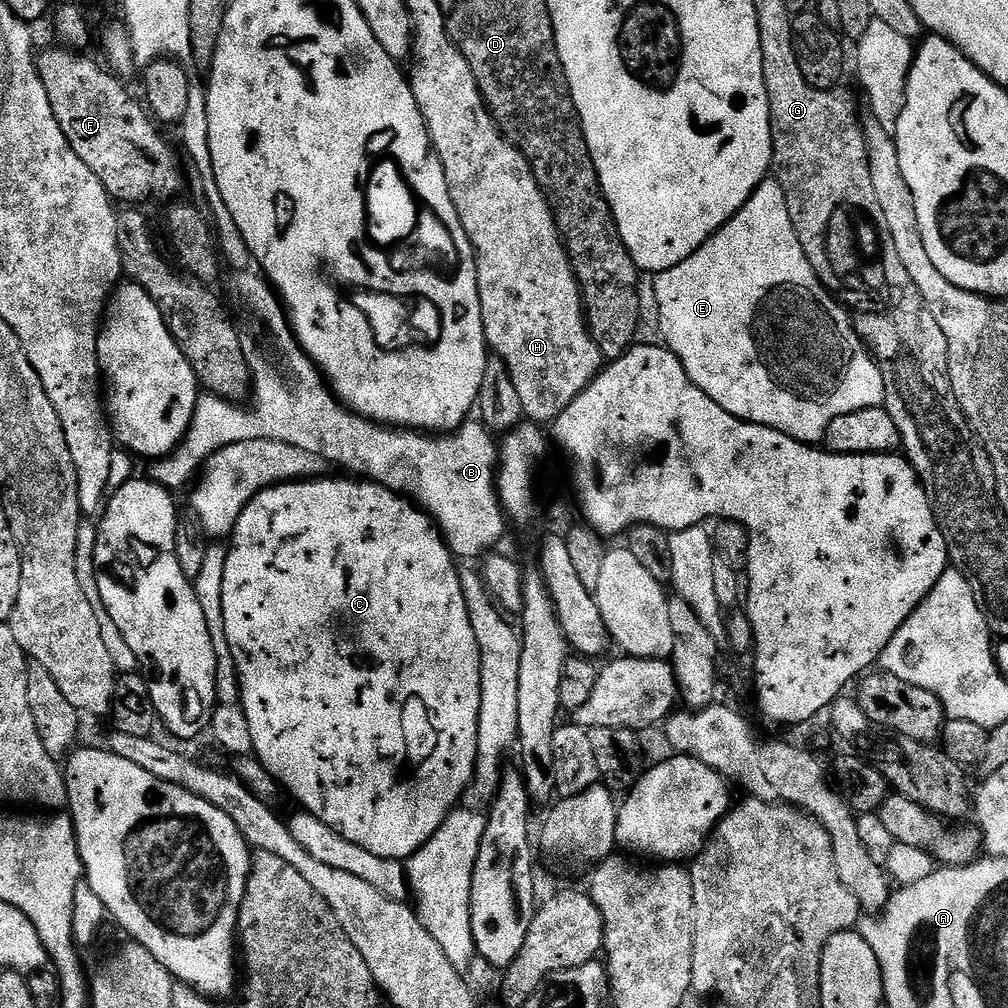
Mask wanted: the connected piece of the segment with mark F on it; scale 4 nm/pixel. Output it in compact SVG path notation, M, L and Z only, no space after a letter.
M60 47L60 48L52 48L49 50L49 52L41 51L38 56L38 67L40 69L40 77L42 78L42 82L46 86L46 94L50 94L50 106L54 106L54 118L58 118L58 126L62 126L62 134L66 134L66 142L70 142L70 146L74 150L74 154L78 154L78 158L82 158L82 162L86 162L86 166L90 166L90 170L94 170L94 174L98 174L98 178L102 182L102 186L106 186L106 190L108 191L109 196L112 197L113 201L116 201L116 202L140 202L140 201L136 201L136 200L148 200L151 198L151 196L153 196L153 198L156 200L168 200L169 199L168 201L171 201L173 198L176 198L176 197L171 198L171 196L178 195L180 192L180 187L182 187L184 184L184 176L182 173L180 173L180 160L178 157L176 157L175 150L172 149L170 145L168 145L167 138L164 137L163 134L159 132L159 130L161 131L161 129L158 127L157 121L155 119L153 119L153 117L150 115L147 107L145 107L145 105L143 103L141 103L141 101L139 99L137 99L137 97L136 97L136 100L137 100L136 101L135 98L132 97L130 93L128 93L128 88L126 85L124 85L127 83L125 83L125 81L123 79L121 79L121 77L115 75L111 71L109 71L109 69L107 67L101 66L101 68L99 68L99 66L96 65L94 61L83 60L83 58L80 57L83 55L77 54L75 51L72 51L72 50L65 50L63 47Z

